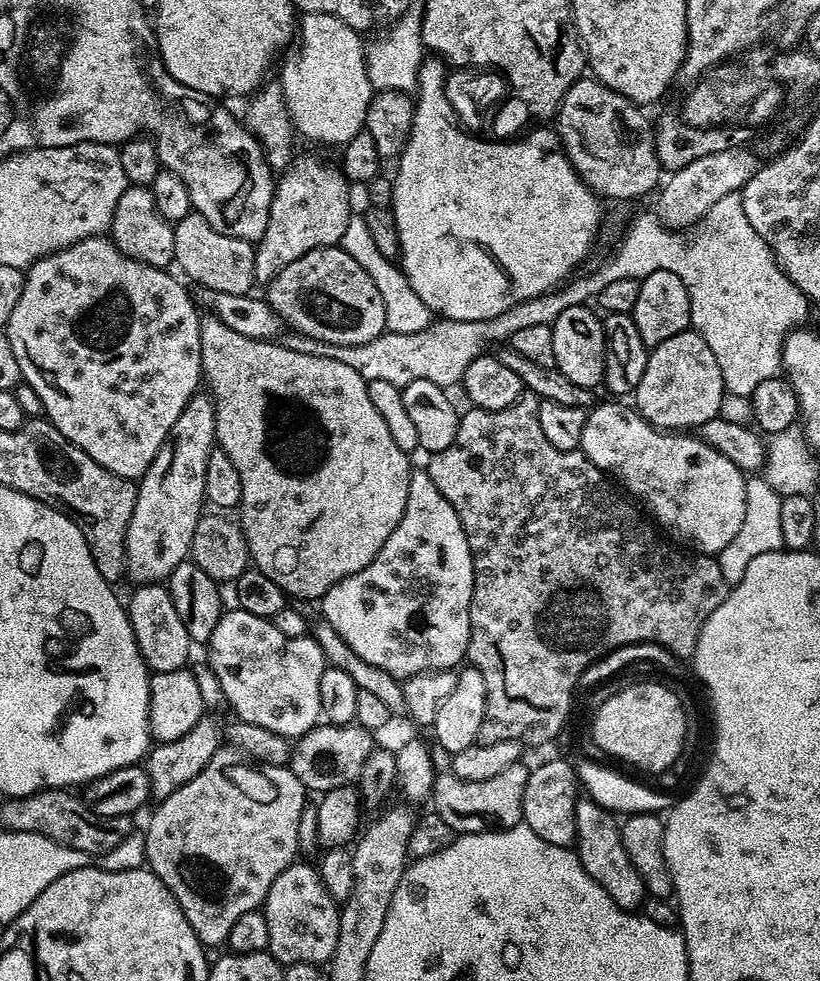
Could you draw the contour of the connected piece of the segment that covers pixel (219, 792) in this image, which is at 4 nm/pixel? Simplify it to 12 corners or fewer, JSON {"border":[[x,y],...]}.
{"border":[[208,764],[146,864],[205,946],[297,859],[291,767]]}

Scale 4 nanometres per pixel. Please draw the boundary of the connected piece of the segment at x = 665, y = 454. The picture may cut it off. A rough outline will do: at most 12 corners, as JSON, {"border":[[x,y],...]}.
{"border":[[624,402],[588,412],[579,451],[657,525],[719,554],[745,473]]}

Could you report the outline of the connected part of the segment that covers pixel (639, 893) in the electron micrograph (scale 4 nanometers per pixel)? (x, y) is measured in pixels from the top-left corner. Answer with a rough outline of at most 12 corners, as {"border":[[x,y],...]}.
{"border":[[576,801],[574,846],[584,872],[620,908],[646,893],[613,813]]}

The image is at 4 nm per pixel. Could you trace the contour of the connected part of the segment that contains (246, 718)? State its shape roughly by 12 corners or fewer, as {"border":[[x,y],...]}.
{"border":[[236,606],[206,663],[237,721],[303,738],[326,661]]}

